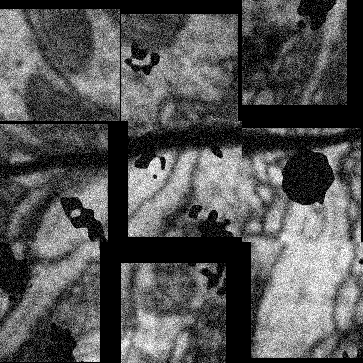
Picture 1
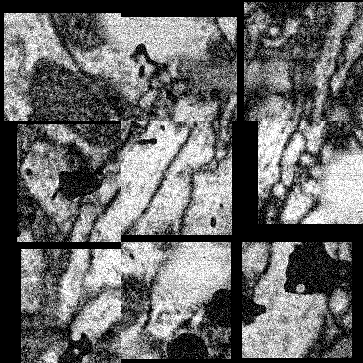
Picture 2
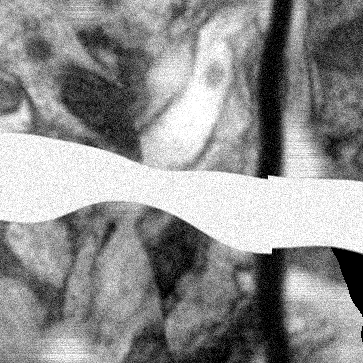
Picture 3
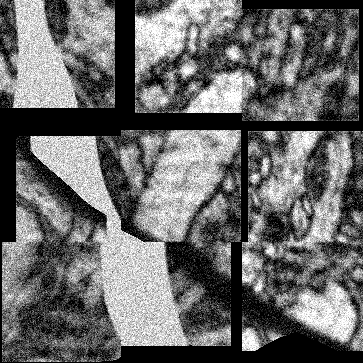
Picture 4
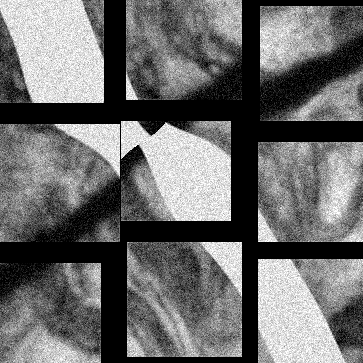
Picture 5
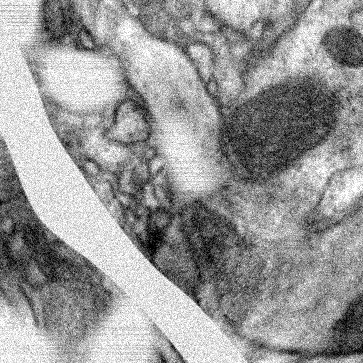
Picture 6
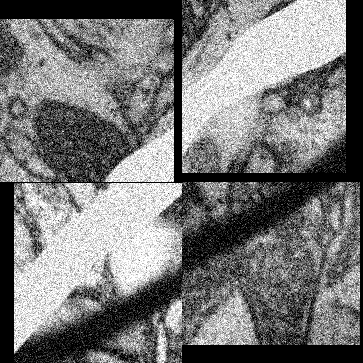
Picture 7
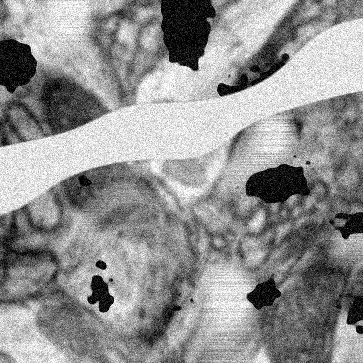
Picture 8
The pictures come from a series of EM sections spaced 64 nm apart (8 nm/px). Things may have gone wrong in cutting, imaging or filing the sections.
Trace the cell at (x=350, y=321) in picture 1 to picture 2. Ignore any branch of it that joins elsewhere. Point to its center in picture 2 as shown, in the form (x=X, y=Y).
(x=340, y=301)

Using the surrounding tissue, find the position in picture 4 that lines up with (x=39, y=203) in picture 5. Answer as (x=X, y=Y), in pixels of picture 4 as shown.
(x=335, y=178)

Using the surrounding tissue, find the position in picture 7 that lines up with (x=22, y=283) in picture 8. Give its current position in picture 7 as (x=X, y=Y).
(x=49, y=231)

